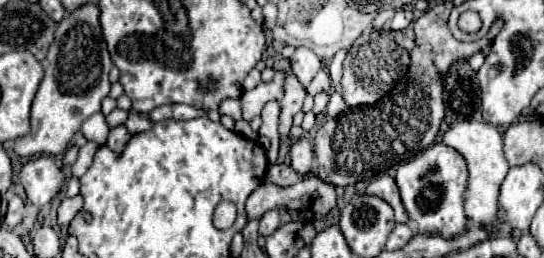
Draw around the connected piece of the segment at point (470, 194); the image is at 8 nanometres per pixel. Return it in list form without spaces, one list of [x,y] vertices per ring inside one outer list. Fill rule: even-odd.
[[[462,120],[454,122],[448,132],[442,136],[442,144],[454,148],[462,154],[468,166],[468,184],[466,184],[466,216],[472,224],[478,226],[492,226],[496,222],[496,210],[498,210],[498,190],[508,174],[510,166],[504,156],[504,140],[500,132],[488,124],[478,120]]]

